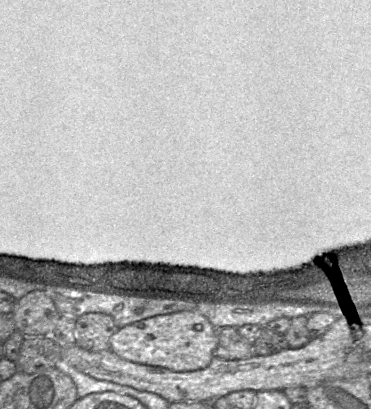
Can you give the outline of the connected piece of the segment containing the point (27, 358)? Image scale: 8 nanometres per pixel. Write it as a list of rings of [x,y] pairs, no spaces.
[[[52,336],[26,337],[16,363],[19,372],[33,374],[56,367],[60,359],[62,347]]]

